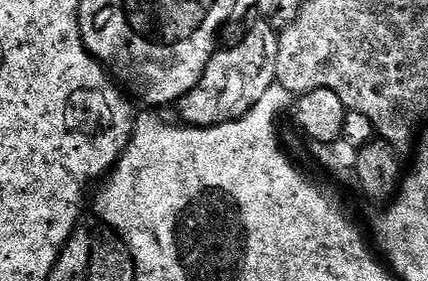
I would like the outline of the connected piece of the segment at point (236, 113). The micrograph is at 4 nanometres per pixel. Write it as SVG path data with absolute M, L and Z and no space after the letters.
M267 28L252 29L237 45L213 53L200 84L180 98L179 120L197 129L209 129L211 125L236 121L249 113L254 103L258 103L258 99L262 99L262 95L273 88L276 80L276 62L272 50L274 41L268 36L270 33Z

